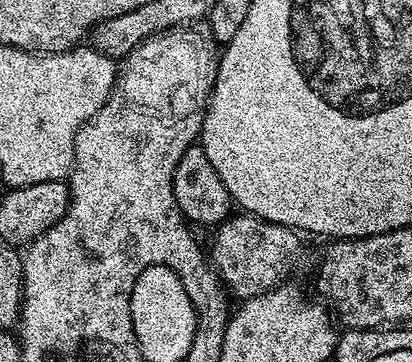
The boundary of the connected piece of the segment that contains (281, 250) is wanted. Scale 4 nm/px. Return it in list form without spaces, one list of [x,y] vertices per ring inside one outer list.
[[[232,214],[214,232],[209,260],[228,293],[236,292],[239,298],[260,296],[290,277],[287,275],[295,264],[295,251],[299,248],[300,240],[292,229],[266,223],[250,214]]]

